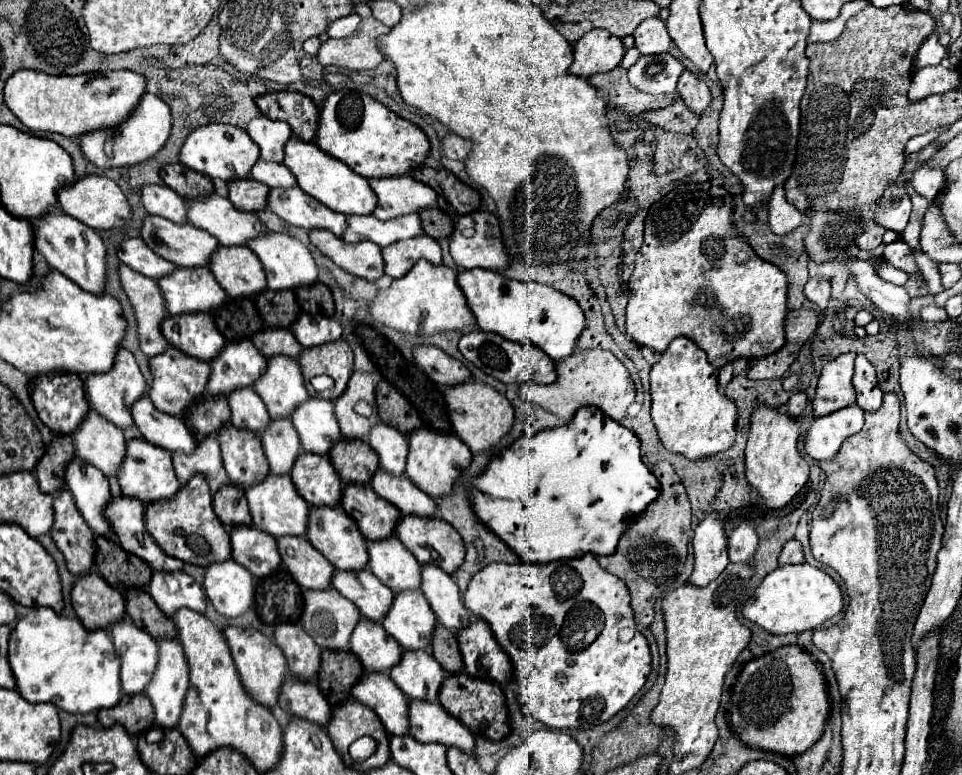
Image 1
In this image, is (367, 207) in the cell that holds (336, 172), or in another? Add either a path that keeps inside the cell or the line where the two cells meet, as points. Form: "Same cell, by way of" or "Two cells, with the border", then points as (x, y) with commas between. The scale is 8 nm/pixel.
Same cell, by way of (351, 178), (367, 194)

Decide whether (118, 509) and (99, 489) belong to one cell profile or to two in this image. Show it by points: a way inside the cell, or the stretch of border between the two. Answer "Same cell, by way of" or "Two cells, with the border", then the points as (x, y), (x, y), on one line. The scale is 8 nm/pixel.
Two cells, with the border (112, 499), (111, 502), (109, 502), (107, 509), (105, 510), (105, 514), (107, 515), (109, 524), (111, 524), (111, 528), (115, 533), (116, 540)

